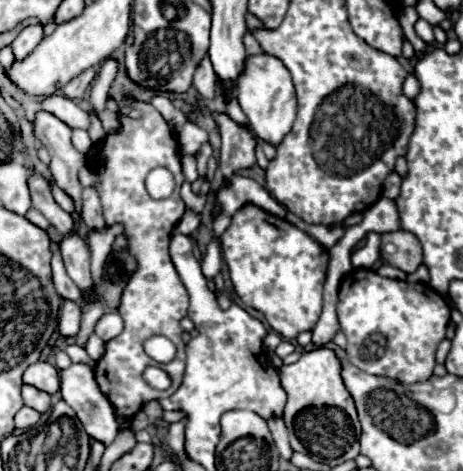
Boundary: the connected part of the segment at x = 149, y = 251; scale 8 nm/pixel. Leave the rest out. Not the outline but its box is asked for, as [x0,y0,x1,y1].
[90,94,188,420]

